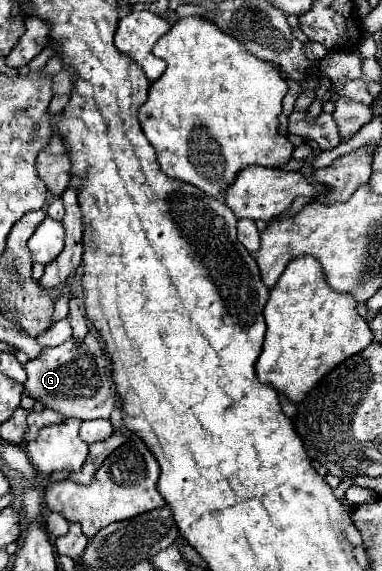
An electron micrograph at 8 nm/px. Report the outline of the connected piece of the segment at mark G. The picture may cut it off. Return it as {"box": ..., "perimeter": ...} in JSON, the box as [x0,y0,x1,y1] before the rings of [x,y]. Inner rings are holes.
{"box":[24,333,116,420],"perimeter":[[[88,333],[84,341],[68,339],[58,347],[46,347],[44,353],[26,363],[28,379],[24,389],[36,401],[42,401],[46,407],[56,409],[60,413],[68,413],[76,419],[94,420],[110,419],[112,409],[116,407],[116,387],[112,381],[108,367],[108,357],[96,339],[96,335]]]}

